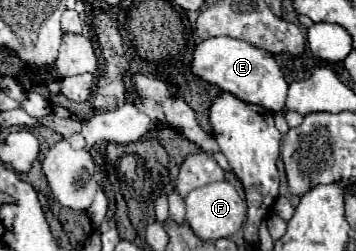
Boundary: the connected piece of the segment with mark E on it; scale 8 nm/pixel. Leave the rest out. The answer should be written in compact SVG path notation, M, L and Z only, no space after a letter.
M210 37L204 39L194 47L192 63L188 65L190 73L196 77L218 85L222 91L232 93L240 101L260 105L272 113L278 113L284 109L286 103L286 89L288 83L284 81L284 75L280 67L276 65L274 57L262 49L256 49L254 45L246 41L238 41L232 37Z

